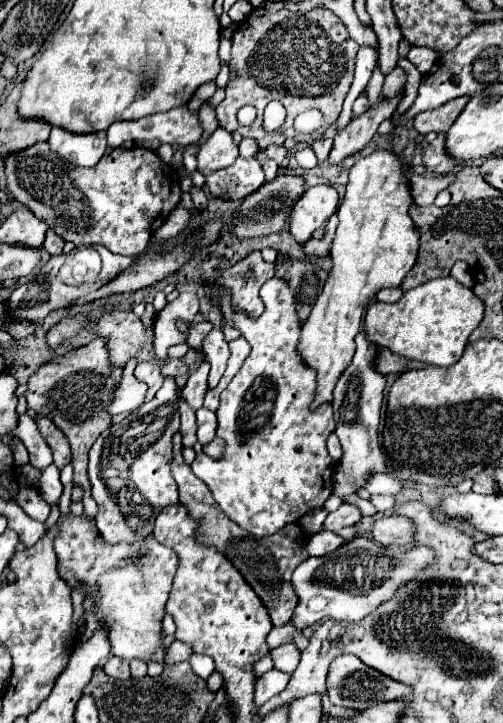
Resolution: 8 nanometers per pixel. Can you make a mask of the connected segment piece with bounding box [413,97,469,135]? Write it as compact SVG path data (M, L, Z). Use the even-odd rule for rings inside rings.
M459 97L459 99L453 99L441 107L437 107L437 109L423 111L423 113L415 115L413 127L421 135L427 135L431 131L443 133L443 131L447 131L447 127L451 127L451 123L455 123L455 119L459 117L459 111L463 111L463 107L467 103L469 103L469 97Z

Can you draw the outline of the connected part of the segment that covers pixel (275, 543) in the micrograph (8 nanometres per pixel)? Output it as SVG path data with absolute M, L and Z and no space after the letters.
M177 433L175 439L173 439L171 473L173 473L173 477L177 481L177 487L179 487L179 501L183 505L187 505L191 515L201 523L201 527L199 527L201 533L199 533L197 539L201 543L215 545L241 571L245 581L253 587L257 597L267 607L273 627L287 625L291 621L295 603L297 603L297 595L291 587L291 573L297 569L297 565L301 565L309 557L307 551L305 551L307 535L301 531L301 527L297 523L291 523L291 525L283 527L281 531L277 531L275 535L263 537L263 539L255 539L253 535L247 535L237 523L231 523L231 519L227 519L227 515L223 515L219 511L219 505L215 503L211 491L207 491L207 485L203 481L195 479L195 475L191 475L189 465L183 463L181 447L183 447L181 445L181 435Z

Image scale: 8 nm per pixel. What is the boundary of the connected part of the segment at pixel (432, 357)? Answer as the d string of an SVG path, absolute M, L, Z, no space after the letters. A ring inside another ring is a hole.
M453 277L429 279L403 293L395 303L373 303L365 315L365 333L369 343L385 347L413 361L437 367L453 365L467 345L471 331L483 319L483 301Z

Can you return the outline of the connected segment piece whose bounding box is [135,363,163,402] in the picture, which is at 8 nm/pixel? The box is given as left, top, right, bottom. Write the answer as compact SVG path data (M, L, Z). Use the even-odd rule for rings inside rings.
M141 363L137 365L135 369L135 377L143 383L147 383L147 397L145 397L145 402L148 402L161 387L163 379L159 379L159 367L151 367L151 363Z

